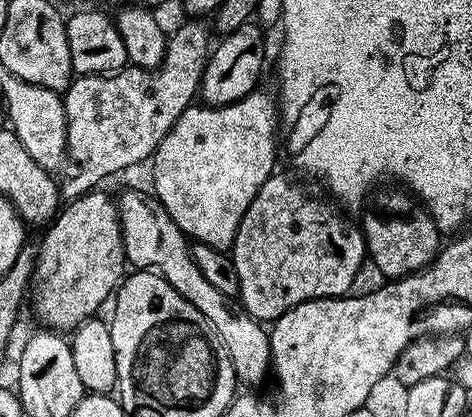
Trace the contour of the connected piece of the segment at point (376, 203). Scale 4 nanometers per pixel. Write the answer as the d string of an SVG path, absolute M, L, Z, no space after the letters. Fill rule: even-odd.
M402 190L378 191L370 196L361 222L367 254L370 262L375 262L376 269L384 275L384 280L404 279L406 275L417 273L432 263L439 253L441 232L418 198Z

